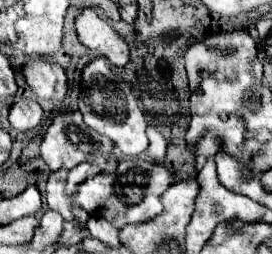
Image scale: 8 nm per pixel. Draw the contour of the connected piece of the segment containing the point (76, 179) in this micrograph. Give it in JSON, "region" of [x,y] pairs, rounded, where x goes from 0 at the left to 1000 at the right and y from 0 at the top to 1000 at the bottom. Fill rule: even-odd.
{"region":[[[298,642],[298,650],[268,657],[268,665],[254,673],[254,697],[246,697],[246,744],[268,752],[283,720],[313,713],[313,697],[349,689],[349,681],[364,681],[364,673],[371,673],[371,665],[364,665],[357,650],[342,650],[342,642]]]}

